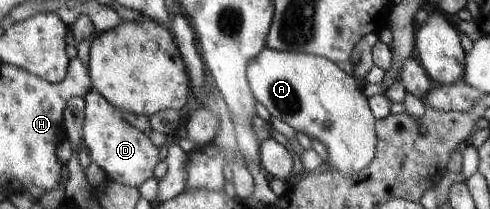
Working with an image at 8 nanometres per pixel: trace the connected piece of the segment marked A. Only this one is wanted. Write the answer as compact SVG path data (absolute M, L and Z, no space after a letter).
M265 46L247 66L246 76L256 101L276 118L290 125L296 132L301 131L311 139L321 141L327 148L329 159L326 164L340 174L350 176L366 168L376 154L376 117L370 110L368 99L359 89L357 79L341 71L335 63L324 57L299 52L282 52Z

